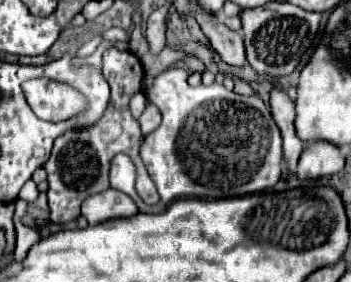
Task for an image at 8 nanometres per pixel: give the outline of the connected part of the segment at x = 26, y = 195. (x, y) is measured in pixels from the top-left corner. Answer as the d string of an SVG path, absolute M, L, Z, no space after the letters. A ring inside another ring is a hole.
M29 180L21 192L19 192L19 200L25 200L25 202L35 202L37 200L37 186L33 180Z

